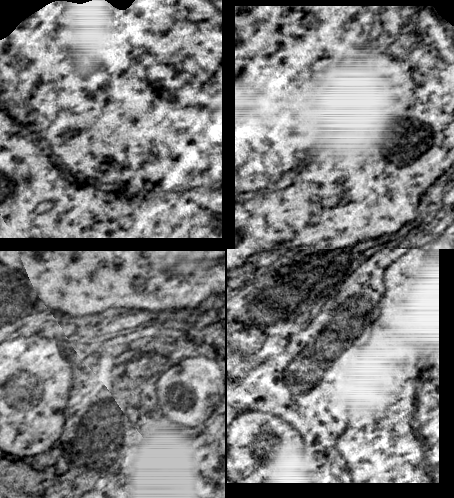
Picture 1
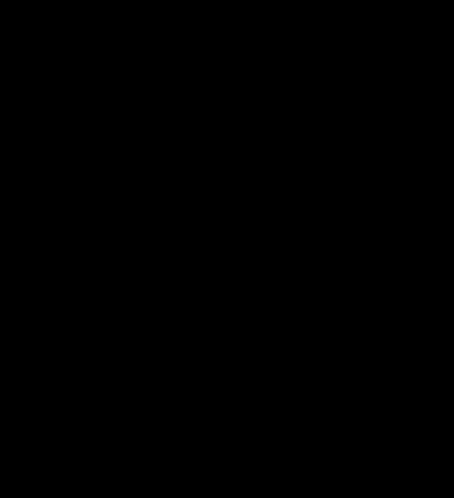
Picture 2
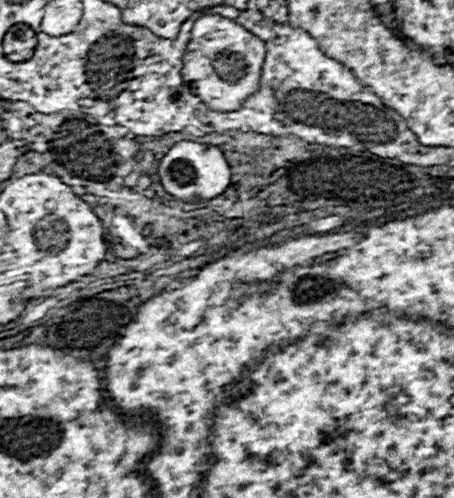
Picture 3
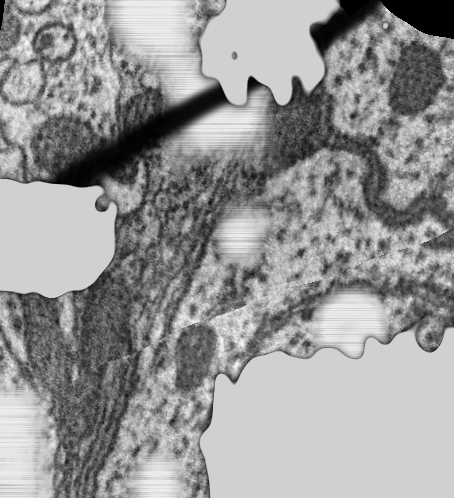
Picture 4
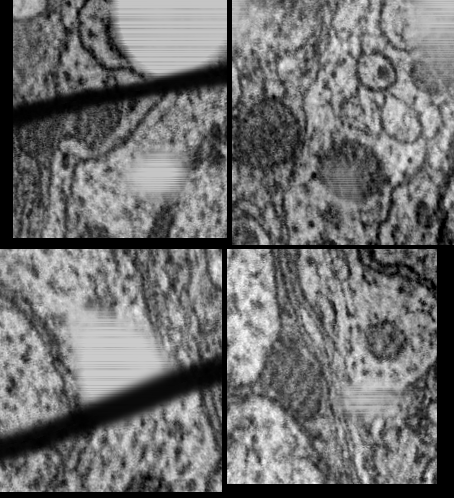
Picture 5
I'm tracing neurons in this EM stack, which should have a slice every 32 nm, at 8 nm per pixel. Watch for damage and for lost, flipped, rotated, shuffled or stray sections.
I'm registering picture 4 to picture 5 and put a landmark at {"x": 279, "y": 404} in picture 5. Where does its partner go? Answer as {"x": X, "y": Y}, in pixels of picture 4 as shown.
{"x": 304, "y": 156}

